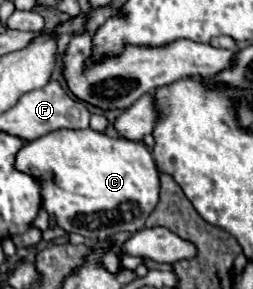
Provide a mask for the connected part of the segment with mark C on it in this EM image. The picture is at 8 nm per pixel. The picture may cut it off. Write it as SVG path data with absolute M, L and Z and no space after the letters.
M60 129L60 133L48 133L30 141L20 149L16 157L16 167L24 173L30 173L42 183L42 207L56 217L58 225L66 233L80 233L92 241L104 241L116 233L134 233L140 231L158 203L160 177L154 165L154 159L144 143L112 139L104 133L92 129Z

